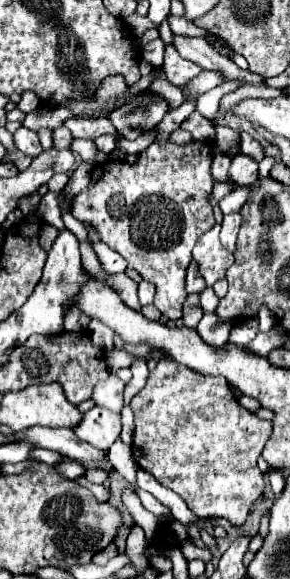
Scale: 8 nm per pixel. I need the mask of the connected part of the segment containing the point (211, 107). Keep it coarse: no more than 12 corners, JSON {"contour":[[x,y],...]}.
{"contour":[[223,82],[214,90],[198,96],[196,110],[214,122],[218,102],[236,90],[240,82]]}

